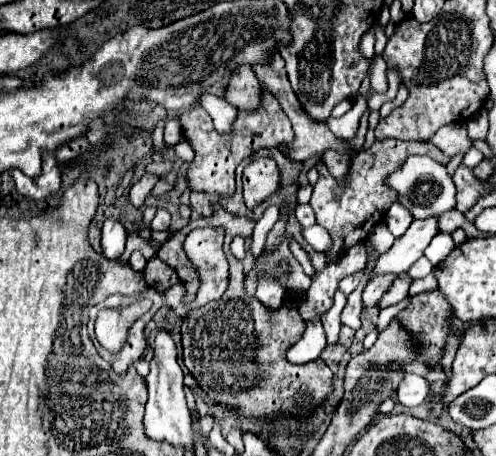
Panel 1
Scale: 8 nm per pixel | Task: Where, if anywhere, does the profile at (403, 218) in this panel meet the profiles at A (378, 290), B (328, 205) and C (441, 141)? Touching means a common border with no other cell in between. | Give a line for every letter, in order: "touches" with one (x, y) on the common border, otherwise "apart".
A: apart
B: touches (388, 208)
C: apart

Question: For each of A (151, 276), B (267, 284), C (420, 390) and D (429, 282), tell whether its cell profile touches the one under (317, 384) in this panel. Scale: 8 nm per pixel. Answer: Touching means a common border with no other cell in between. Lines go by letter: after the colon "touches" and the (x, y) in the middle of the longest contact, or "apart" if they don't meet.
A: touches (170, 267)
B: touches (267, 305)
C: apart
D: apart

